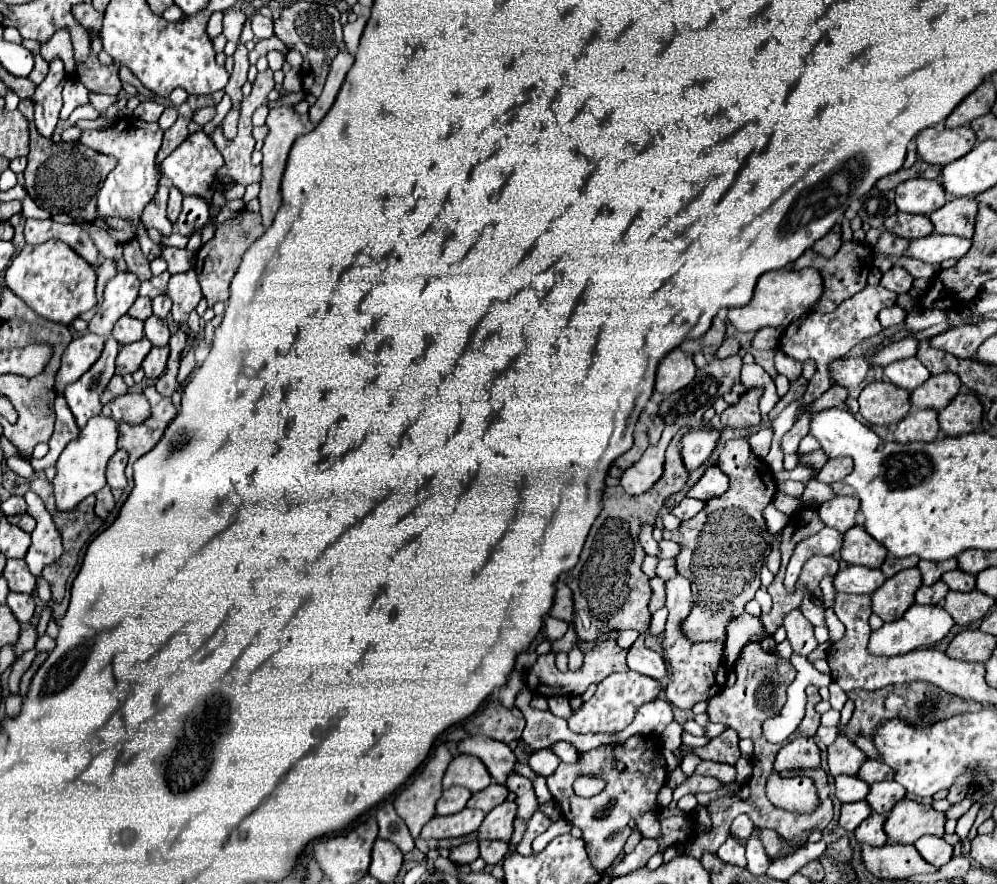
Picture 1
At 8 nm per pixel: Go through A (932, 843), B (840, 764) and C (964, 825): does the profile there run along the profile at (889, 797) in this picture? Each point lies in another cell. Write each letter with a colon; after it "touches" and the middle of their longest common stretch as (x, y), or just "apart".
A: apart
B: apart
C: apart

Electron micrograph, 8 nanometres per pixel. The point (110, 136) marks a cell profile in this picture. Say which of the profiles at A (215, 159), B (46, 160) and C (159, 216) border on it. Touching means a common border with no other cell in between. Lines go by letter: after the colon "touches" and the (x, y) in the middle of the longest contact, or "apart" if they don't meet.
A: touches (160, 171)
B: touches (102, 184)
C: touches (147, 204)

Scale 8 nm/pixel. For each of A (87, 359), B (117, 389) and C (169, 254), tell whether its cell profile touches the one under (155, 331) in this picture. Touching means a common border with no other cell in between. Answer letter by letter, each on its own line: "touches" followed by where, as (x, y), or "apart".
A: apart
B: apart
C: apart

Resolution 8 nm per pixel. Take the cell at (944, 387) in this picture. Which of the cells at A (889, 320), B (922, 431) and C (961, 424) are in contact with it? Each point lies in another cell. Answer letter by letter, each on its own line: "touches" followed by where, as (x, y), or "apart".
A: apart
B: touches (926, 408)
C: touches (949, 402)

